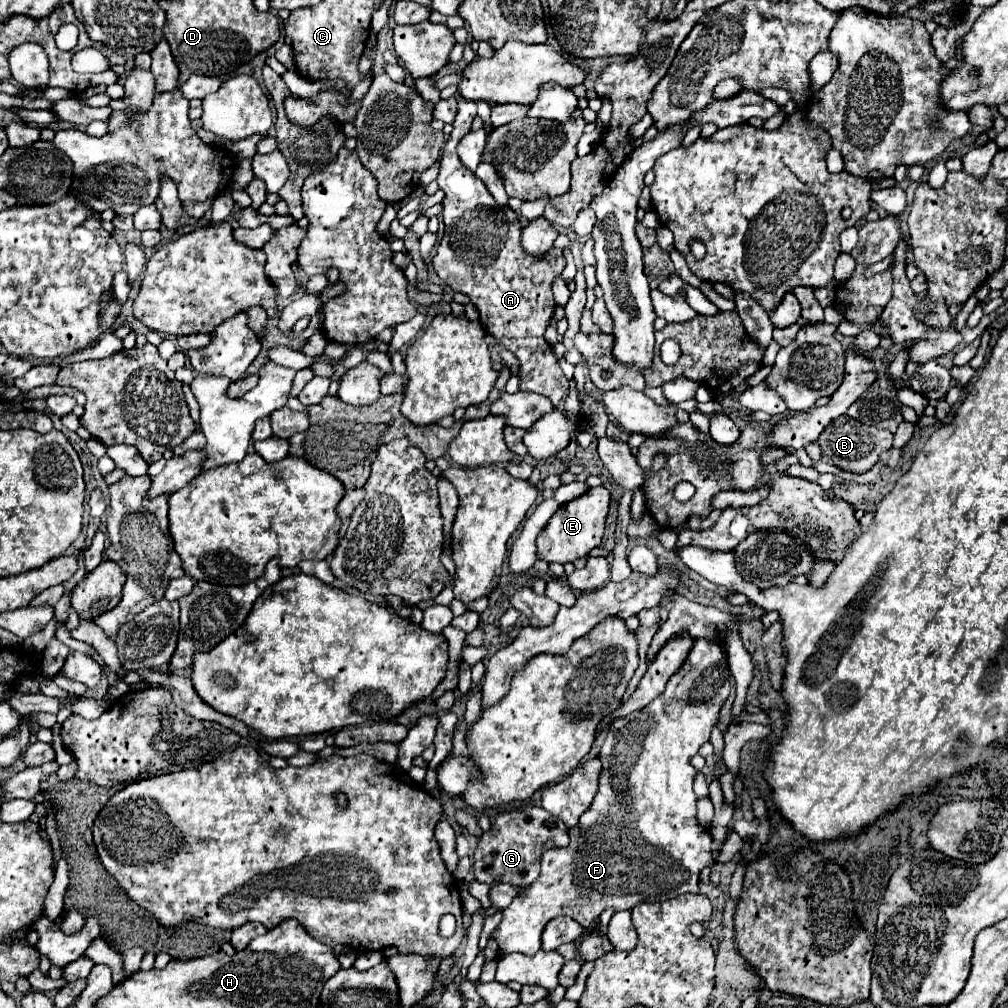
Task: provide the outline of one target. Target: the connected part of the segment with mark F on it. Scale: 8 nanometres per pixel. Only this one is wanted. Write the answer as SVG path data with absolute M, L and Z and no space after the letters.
M695 638L687 662L677 674L669 678L665 692L639 712L617 718L611 724L599 754L603 770L593 806L581 816L579 824L569 830L569 846L543 852L541 876L529 888L521 888L521 894L515 896L515 900L503 910L503 920L493 932L499 942L499 958L507 952L533 956L541 948L539 938L543 928L557 916L569 916L577 920L587 932L591 932L591 928L597 924L597 918L607 908L613 908L615 912L631 910L639 902L663 902L681 894L699 892L699 874L713 862L713 840L695 818L697 796L693 794L693 782L697 770L689 760L709 740L719 710L729 696L729 688L731 672L719 642Z

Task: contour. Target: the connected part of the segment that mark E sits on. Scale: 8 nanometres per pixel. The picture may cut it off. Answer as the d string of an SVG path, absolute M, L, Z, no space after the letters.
M597 486L597 488L589 488L579 498L561 504L559 510L547 522L547 526L537 536L537 558L545 562L567 564L567 562L575 562L581 556L587 556L593 548L597 548L605 532L609 500L611 500L609 490L605 486Z

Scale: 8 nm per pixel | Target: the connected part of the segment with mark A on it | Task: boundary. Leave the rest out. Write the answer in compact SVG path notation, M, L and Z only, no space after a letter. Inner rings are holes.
M459 94L455 98L459 102L459 110L453 122L453 132L441 154L441 170L437 176L437 184L445 192L445 234L433 258L433 268L455 292L463 292L471 298L479 310L479 322L483 328L519 358L521 390L539 392L551 398L557 406L569 390L569 380L561 372L553 348L543 334L555 310L551 284L553 278L565 268L565 256L557 248L551 248L543 260L537 256L527 256L519 242L519 216L509 206L495 204L487 188L483 188L483 182L473 176L469 168L463 168L463 162L457 156L457 142L471 128L471 120L477 114L477 104L463 100ZM489 256L493 258L493 264L487 266L483 258Z

